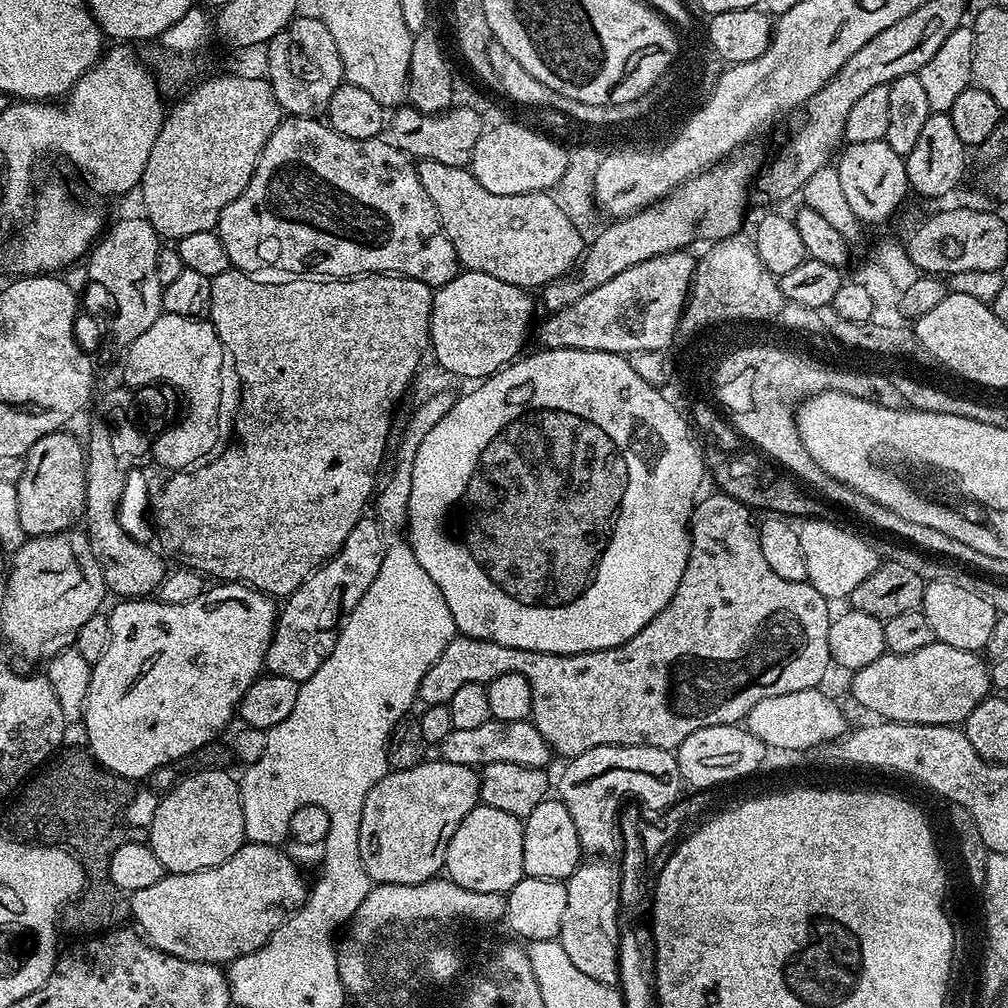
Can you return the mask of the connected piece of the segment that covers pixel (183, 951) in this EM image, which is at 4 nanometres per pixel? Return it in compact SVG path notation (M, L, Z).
M245 842L237 850L232 857L226 862L222 862L213 868L206 870L198 870L190 874L166 874L158 882L154 882L154 886L146 886L146 890L138 890L131 893L130 896L130 916L134 921L135 927L139 929L145 940L155 946L158 950L162 950L166 954L170 954L174 958L182 958L190 962L206 962L207 964L219 964L227 966L234 960L242 960L251 957L253 954L259 953L264 945L276 935L276 929L281 927L283 918L287 912L292 912L300 903L307 901L310 896L309 885L304 885L304 880L300 877L300 868L287 856L286 853L275 844L253 844Z

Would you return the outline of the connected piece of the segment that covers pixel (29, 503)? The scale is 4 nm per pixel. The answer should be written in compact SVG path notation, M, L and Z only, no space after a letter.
M68 430L51 432L38 442L23 457L24 469L20 480L15 481L18 494L18 522L22 522L25 537L49 536L69 531L75 520L84 514L86 494L86 448L68 433Z

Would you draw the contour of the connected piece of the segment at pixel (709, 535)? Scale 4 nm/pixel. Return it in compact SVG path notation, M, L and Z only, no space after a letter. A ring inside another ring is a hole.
M715 494L716 496L708 496L699 501L692 509L692 518L690 521L690 535L692 537L692 545L690 546L690 554L686 562L686 570L682 574L682 582L678 582L678 590L674 590L674 598L670 598L670 602L660 611L660 613L651 620L646 626L642 626L642 630L638 630L638 634L634 634L634 638L627 640L625 644L619 644L613 648L603 648L602 650L594 650L593 652L583 652L582 654L574 654L567 656L566 654L546 654L545 652L535 652L534 650L518 650L514 646L498 646L498 642L486 642L478 638L470 638L469 636L461 636L459 634L453 636L450 643L446 646L444 653L438 658L438 662L434 662L434 666L430 666L430 670L426 670L426 674L420 683L418 693L419 699L425 705L430 704L447 704L450 698L454 698L454 694L460 687L467 684L482 684L487 686L494 678L498 678L498 674L522 674L522 678L526 678L526 682L530 682L530 690L532 691L532 714L531 722L538 730L538 734L542 734L542 738L548 744L549 749L553 753L556 752L563 758L571 758L586 754L586 750L594 750L598 746L606 746L607 744L617 744L618 746L654 746L655 748L666 748L675 750L682 742L686 742L686 738L690 738L690 734L694 734L694 730L698 730L702 726L722 726L723 724L740 724L747 717L750 710L754 710L754 706L758 706L758 702L762 702L762 698L774 698L778 694L794 694L794 690L810 690L811 688L820 688L823 685L824 675L827 674L828 668L833 667L832 655L830 654L830 626L832 625L833 613L828 612L830 602L822 594L818 594L818 590L814 590L814 586L807 582L786 582L786 578L774 574L774 570L770 570L770 566L766 566L766 558L762 554L762 546L760 545L760 529L757 521L752 521L754 517L753 509L747 508L742 502L738 502L734 498L723 494Z

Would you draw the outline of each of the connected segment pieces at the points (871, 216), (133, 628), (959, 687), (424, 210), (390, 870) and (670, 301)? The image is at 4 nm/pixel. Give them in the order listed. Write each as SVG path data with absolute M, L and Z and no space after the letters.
M885 140L848 144L839 153L834 166L838 170L842 190L846 190L850 210L854 210L865 225L880 224L890 219L903 206L904 199L910 196L904 162L905 157L894 154Z
M220 582L217 588L209 587L194 602L182 602L181 604L161 604L156 598L124 598L113 606L112 612L107 613L110 622L110 646L106 646L106 654L96 664L92 665L90 674L90 686L86 690L84 699L84 736L88 739L86 745L93 761L99 764L107 772L113 772L115 776L121 776L133 782L139 782L143 776L151 774L155 768L163 764L172 764L183 756L191 757L202 746L206 746L211 740L221 735L220 731L231 722L232 716L237 715L240 700L246 694L246 690L261 675L264 665L264 657L267 648L271 644L273 632L276 628L278 617L277 605L274 606L273 597L257 592L255 588L239 582Z
M934 642L930 646L922 646L922 650L914 650L914 654L902 654L901 656L893 656L891 654L885 654L879 656L874 662L870 662L870 666L862 666L855 669L851 673L852 676L852 696L865 708L868 712L873 712L873 717L883 718L888 722L895 722L897 724L951 724L953 726L963 725L964 719L966 719L971 710L974 710L980 701L984 700L992 690L991 687L991 671L980 660L980 656L977 653L973 653L966 650L958 650L958 646L946 646L945 644Z
M288 116L287 118L281 119L279 126L274 130L274 134L270 134L270 138L266 142L266 146L258 158L258 166L254 170L254 174L250 178L250 182L246 186L246 190L242 194L238 194L238 198L234 198L234 202L230 202L230 206L226 206L222 209L222 211L220 211L218 231L222 246L226 246L226 254L228 255L229 265L231 265L233 269L249 274L259 273L259 268L277 268L278 271L288 272L284 274L291 274L296 278L312 278L315 276L322 278L347 278L349 276L363 276L366 272L386 272L393 276L409 276L418 282L426 282L429 288L435 290L441 288L446 282L450 282L454 279L456 273L461 271L462 268L460 261L456 259L456 251L450 242L450 238L446 238L446 234L442 230L440 219L434 210L434 202L430 202L430 194L426 194L426 190L418 178L418 174L416 173L416 164L414 163L413 157L407 156L401 148L397 148L395 144L384 138L377 138L375 140L359 140L358 138L346 138L345 136L340 136L333 130L333 128L328 127L327 123L325 123L323 119L313 118L311 116Z
M426 758L418 766L414 766L410 770L402 770L401 772L389 771L388 775L383 776L379 782L370 790L370 794L366 794L366 806L362 806L362 826L358 830L358 850L362 858L362 866L366 870L369 881L373 885L378 884L421 884L427 880L439 877L444 867L444 855L446 854L446 846L450 842L450 838L454 834L454 830L458 830L458 822L462 822L462 818L466 818L466 814L470 814L470 810L474 810L476 805L480 803L480 777L477 769L470 766L458 766L454 762L446 762L439 758Z
M691 251L667 252L661 256L650 258L646 262L638 262L638 266L630 266L630 270L622 270L610 282L602 282L594 290L582 294L570 306L557 312L548 312L540 324L540 348L573 348L574 350L598 350L599 352L619 352L627 354L634 350L665 351L671 340L677 339L677 328L680 315L688 301L689 288L692 285L697 261Z

